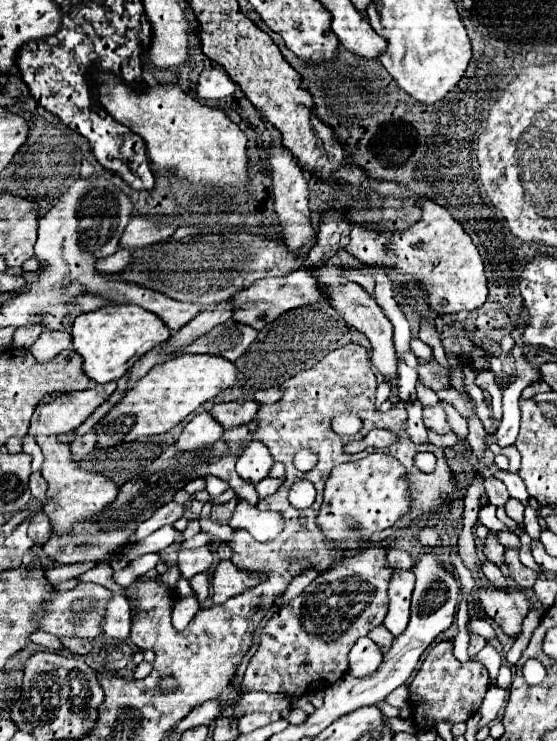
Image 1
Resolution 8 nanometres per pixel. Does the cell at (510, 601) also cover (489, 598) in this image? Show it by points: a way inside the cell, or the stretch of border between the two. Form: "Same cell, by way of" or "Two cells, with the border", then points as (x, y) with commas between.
Same cell, by way of (499, 600)

